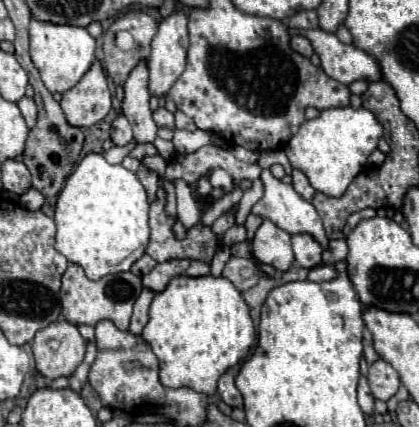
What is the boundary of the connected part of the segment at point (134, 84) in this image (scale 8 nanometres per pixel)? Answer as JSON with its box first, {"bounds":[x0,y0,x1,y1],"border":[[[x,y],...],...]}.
{"bounds":[121,63,159,143],"border":[[[139,63],[131,71],[131,75],[123,87],[125,99],[123,99],[121,107],[123,107],[123,115],[129,119],[129,123],[133,127],[135,143],[153,143],[157,137],[157,129],[159,129],[149,111],[147,81],[149,81],[147,65]]]}

